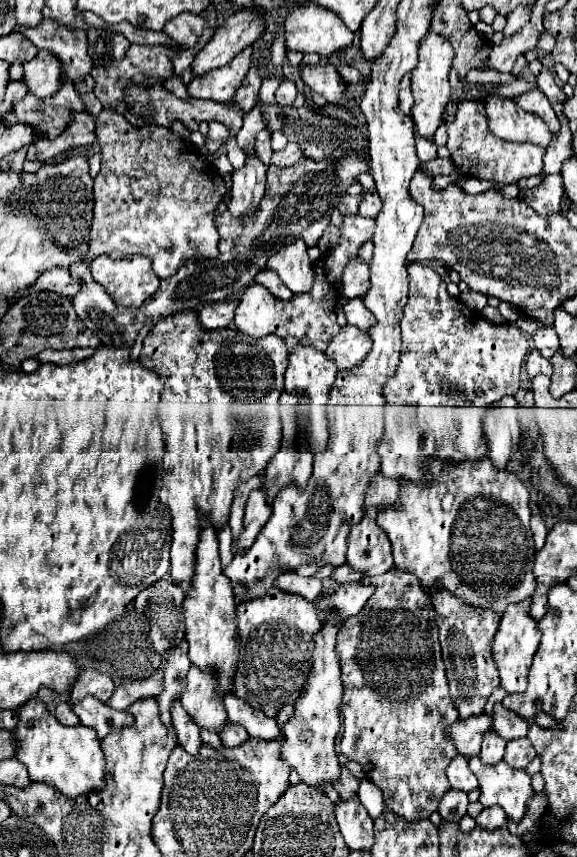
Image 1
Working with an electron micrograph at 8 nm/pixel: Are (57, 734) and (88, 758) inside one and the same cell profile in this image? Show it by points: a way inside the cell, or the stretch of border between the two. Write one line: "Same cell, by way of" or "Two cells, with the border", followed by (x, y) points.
Same cell, by way of (70, 740)

